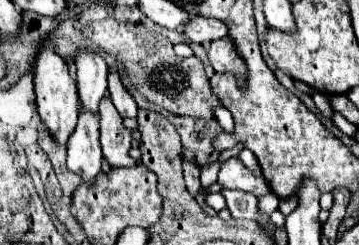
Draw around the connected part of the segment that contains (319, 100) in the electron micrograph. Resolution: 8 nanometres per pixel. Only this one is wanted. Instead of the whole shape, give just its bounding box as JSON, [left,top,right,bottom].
[312,92,334,120]

